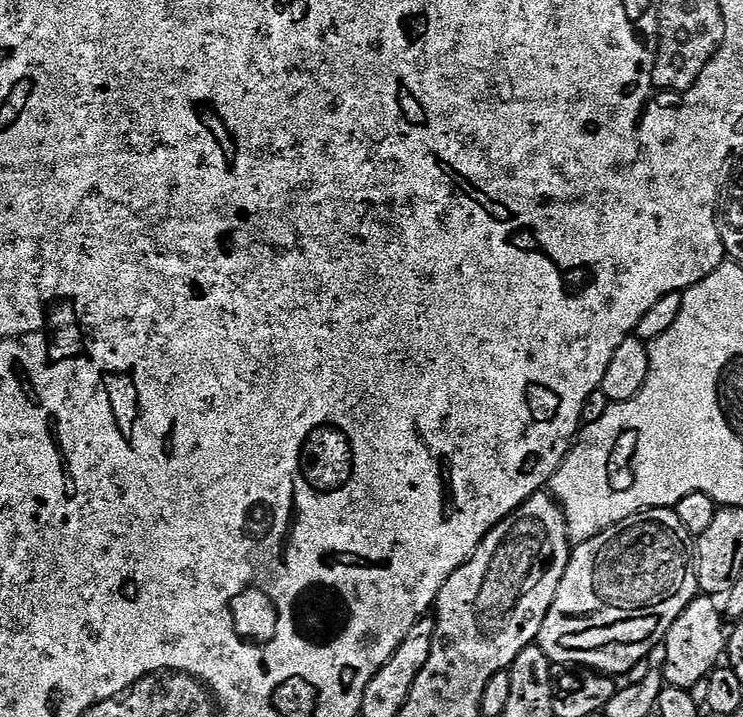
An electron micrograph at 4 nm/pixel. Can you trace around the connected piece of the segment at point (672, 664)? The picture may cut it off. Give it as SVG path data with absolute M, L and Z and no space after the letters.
M703 594L697 595L696 599L690 602L690 606L686 606L682 614L678 614L662 645L665 685L690 690L698 682L707 680L708 673L721 663L726 652L724 624L726 625L726 620L722 615L721 605L713 597Z

